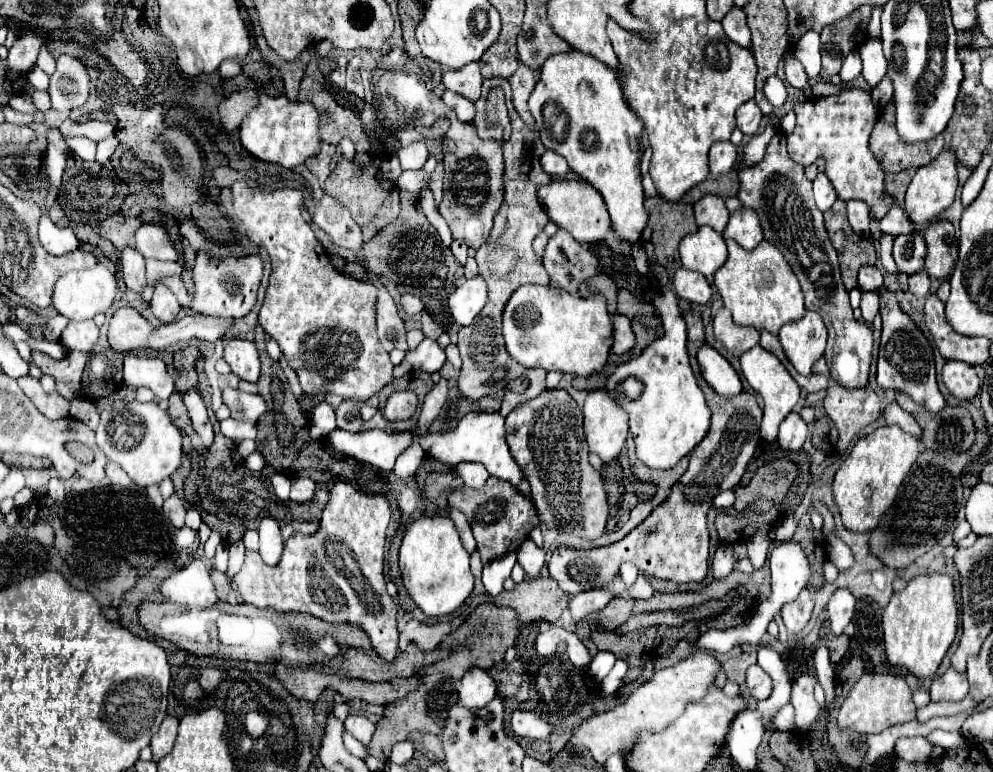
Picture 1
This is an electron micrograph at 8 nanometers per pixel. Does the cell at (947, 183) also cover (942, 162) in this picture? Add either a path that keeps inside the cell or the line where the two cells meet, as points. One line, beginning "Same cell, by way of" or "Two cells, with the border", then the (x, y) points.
Same cell, by way of (939, 183)

